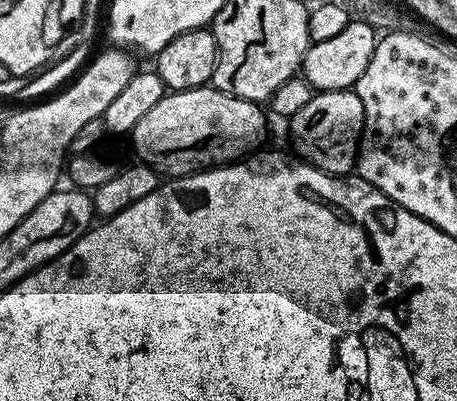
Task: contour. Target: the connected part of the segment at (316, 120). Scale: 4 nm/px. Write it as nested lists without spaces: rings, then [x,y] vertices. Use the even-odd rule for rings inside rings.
[[[350,88],[316,92],[305,107],[289,119],[294,152],[302,160],[327,173],[347,175],[356,168],[361,142],[365,137],[365,107]]]

